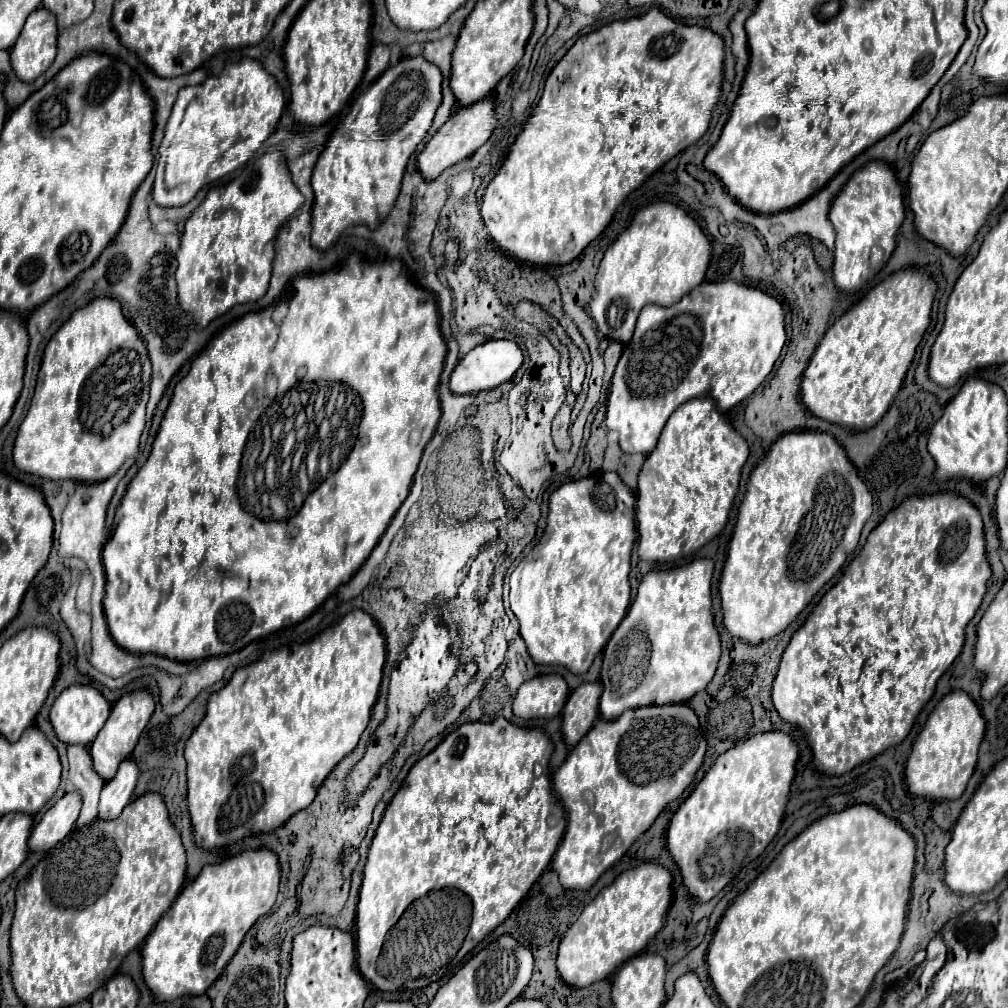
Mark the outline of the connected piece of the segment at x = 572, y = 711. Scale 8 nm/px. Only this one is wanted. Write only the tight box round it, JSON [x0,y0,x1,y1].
[562,683,600,747]

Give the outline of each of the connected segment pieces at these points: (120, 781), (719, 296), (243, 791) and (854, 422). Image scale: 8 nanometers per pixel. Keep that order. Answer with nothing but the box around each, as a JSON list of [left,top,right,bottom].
[[98,759,140,819],[606,281,786,455],[186,611,386,849],[800,269,936,431]]

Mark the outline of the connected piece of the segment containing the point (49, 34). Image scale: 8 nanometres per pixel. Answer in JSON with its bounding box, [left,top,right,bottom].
[10,7,56,83]

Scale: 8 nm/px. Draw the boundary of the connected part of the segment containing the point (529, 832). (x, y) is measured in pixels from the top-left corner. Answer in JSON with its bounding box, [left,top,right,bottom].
[356,717,566,991]

